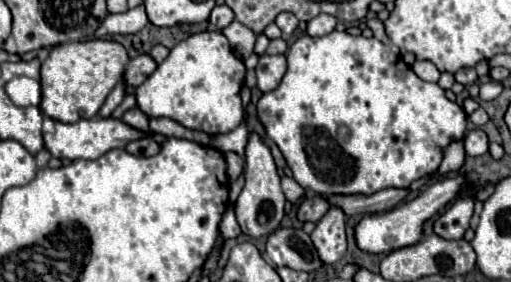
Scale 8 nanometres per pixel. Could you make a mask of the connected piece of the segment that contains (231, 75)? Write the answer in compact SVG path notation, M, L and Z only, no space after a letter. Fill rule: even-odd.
M199 32L179 42L157 70L135 90L137 106L147 116L165 116L187 128L203 130L209 136L225 134L243 120L239 90L245 78L245 64L233 54L223 32Z

